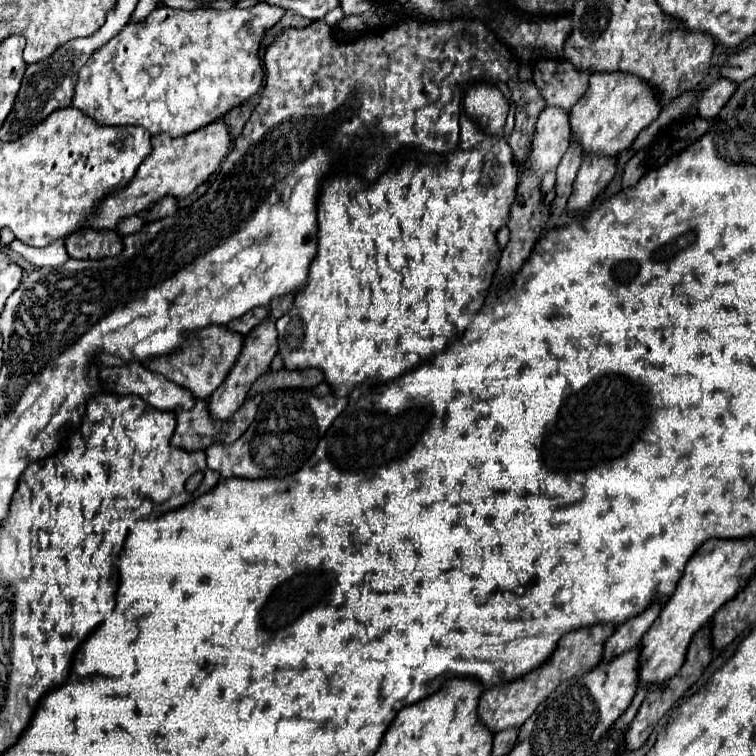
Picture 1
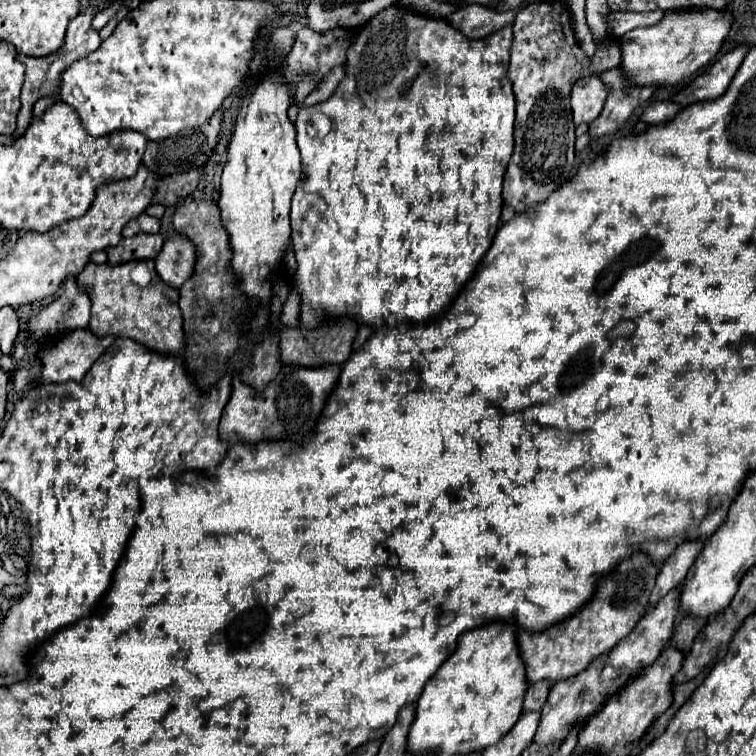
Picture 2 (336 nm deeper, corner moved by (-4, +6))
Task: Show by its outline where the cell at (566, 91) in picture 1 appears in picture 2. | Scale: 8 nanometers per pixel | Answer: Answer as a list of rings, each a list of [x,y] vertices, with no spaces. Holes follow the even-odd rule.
[[[613,12],[609,18],[609,34],[617,36],[617,34],[625,34],[633,28],[641,28],[641,26],[655,26],[657,22],[661,22],[663,12]]]

